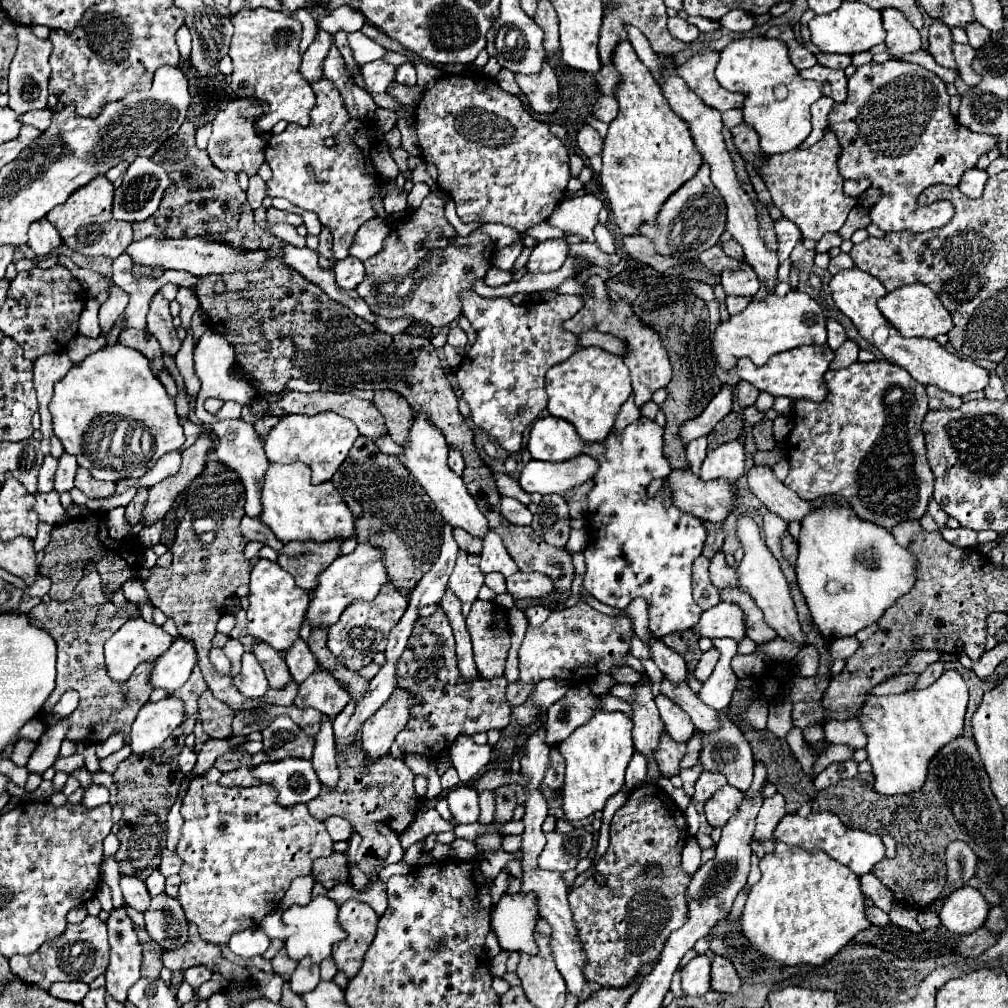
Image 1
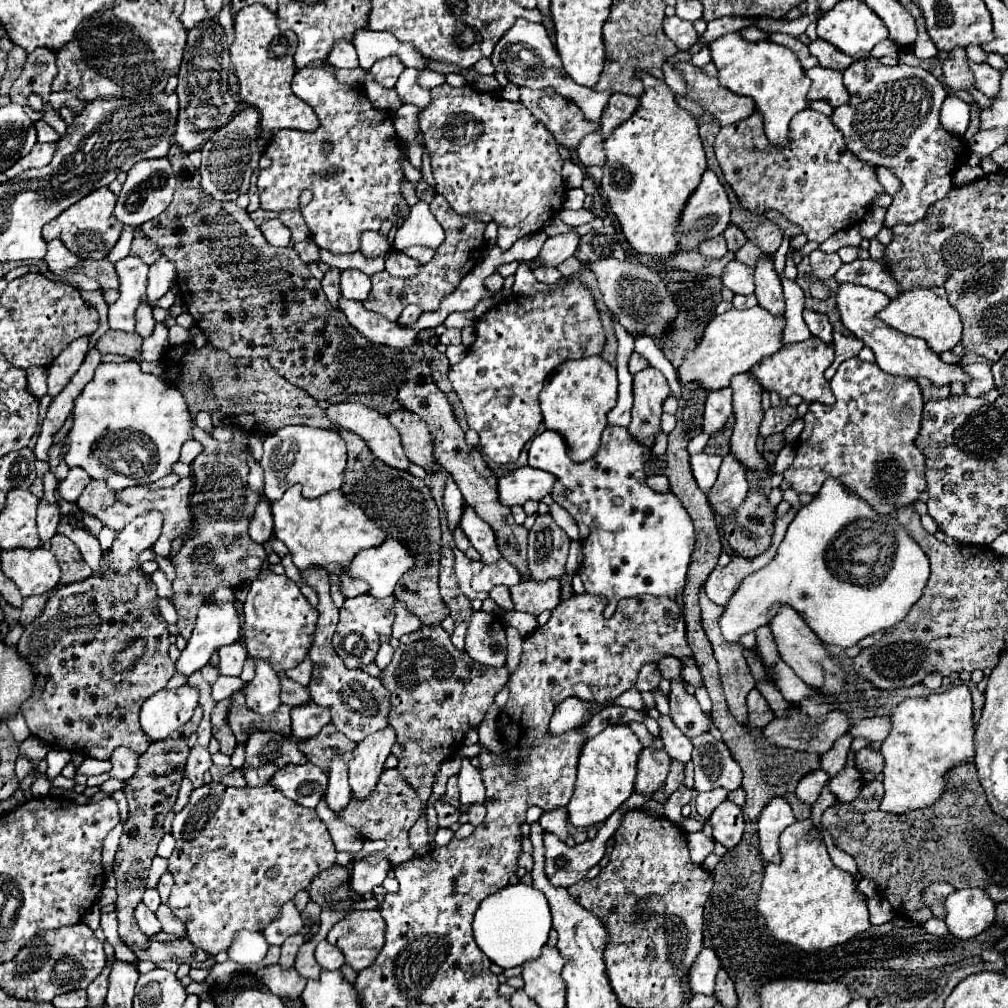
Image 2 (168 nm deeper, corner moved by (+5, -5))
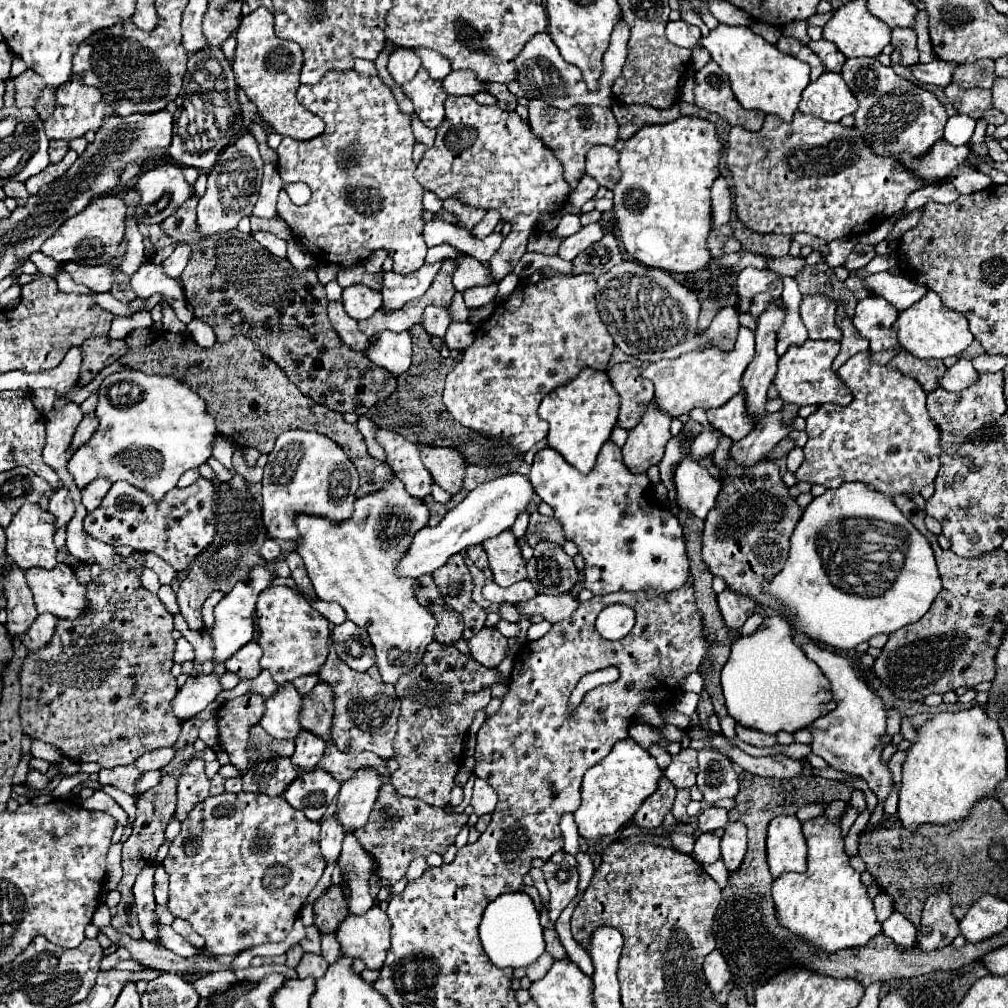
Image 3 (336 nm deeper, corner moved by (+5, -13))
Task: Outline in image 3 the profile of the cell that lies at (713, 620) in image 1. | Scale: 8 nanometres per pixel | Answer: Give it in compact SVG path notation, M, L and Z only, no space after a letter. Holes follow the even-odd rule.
M842 483L838 489L826 489L824 495L816 497L806 509L804 509L804 515L802 519L798 521L792 537L790 537L790 553L786 557L786 563L784 563L784 569L780 573L776 573L772 579L766 579L762 583L762 593L774 597L780 605L782 605L782 619L788 621L790 625L790 633L792 637L808 637L812 641L818 641L822 645L828 645L836 651L852 651L856 645L860 643L866 643L870 641L874 635L878 633L894 633L914 621L918 621L926 609L930 609L934 597L940 593L942 589L942 581L938 577L938 569L936 569L936 561L934 561L934 553L928 545L928 541L914 529L914 525L910 525L910 521L896 509L896 505L892 503L890 497L870 489L868 485L864 483Z

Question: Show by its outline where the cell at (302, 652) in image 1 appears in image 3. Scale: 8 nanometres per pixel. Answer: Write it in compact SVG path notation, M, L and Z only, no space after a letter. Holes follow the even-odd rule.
M302 675L302 677L296 677L296 679L292 681L292 685L296 687L296 691L298 691L300 695L308 693L316 683L318 683L318 675Z

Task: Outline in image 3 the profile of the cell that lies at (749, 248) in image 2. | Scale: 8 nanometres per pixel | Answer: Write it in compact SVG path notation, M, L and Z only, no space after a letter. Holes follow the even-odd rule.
M778 257L778 259L768 259L768 267L772 273L780 273L780 277L784 275L790 275L790 277L796 277L796 273L800 273L804 267L804 259L802 257Z

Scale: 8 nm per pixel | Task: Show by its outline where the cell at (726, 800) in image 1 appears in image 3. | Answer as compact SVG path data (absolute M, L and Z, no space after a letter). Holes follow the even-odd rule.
M738 821L728 823L724 827L720 847L722 847L722 861L726 863L728 871L736 871L746 855L746 825Z

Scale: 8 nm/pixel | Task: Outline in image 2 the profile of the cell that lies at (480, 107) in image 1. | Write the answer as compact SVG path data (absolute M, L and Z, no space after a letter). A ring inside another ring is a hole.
M448 83L434 87L430 109L420 115L424 145L432 159L436 191L444 195L456 213L490 213L498 225L498 247L508 251L520 237L536 233L544 223L560 213L566 185L562 179L564 159L558 153L554 135L522 105L492 93L478 93L472 85L460 89Z

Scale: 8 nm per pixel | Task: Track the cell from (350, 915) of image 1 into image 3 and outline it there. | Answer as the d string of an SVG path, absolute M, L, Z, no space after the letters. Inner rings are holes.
M376 905L372 909L368 909L368 913L364 913L364 915L352 915L350 913L340 923L340 927L336 931L336 941L340 943L340 949L342 949L344 957L362 959L366 963L366 969L380 969L384 959L386 959L388 947L390 947L390 919Z

